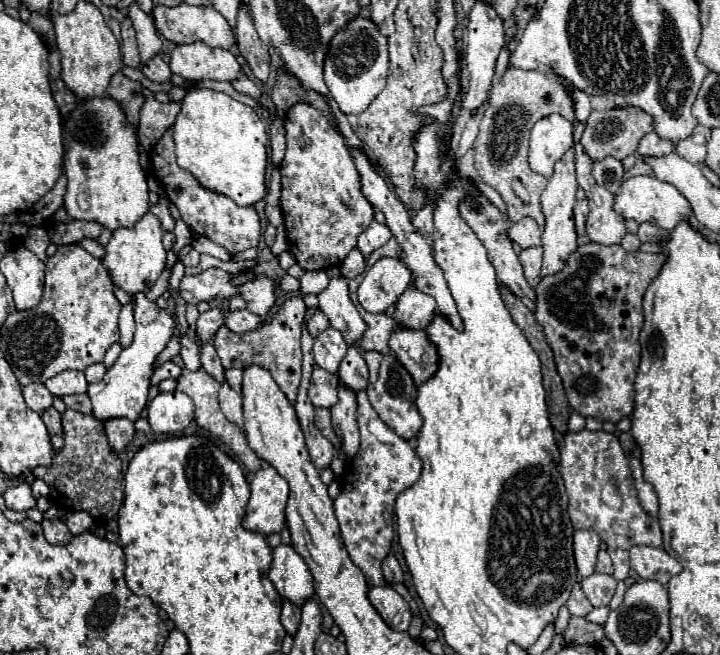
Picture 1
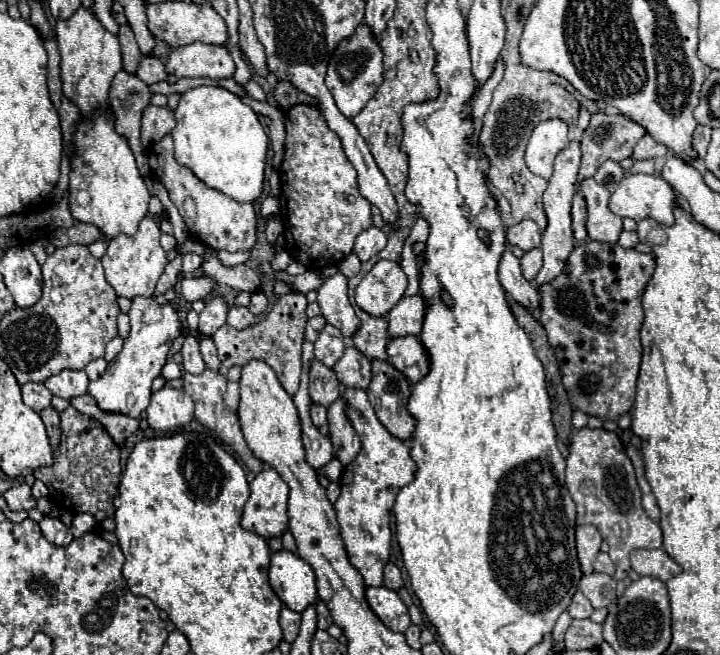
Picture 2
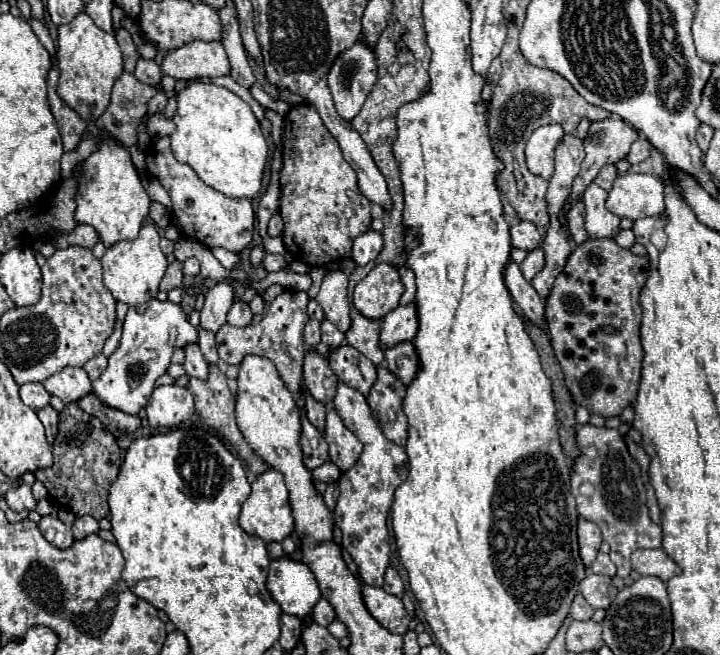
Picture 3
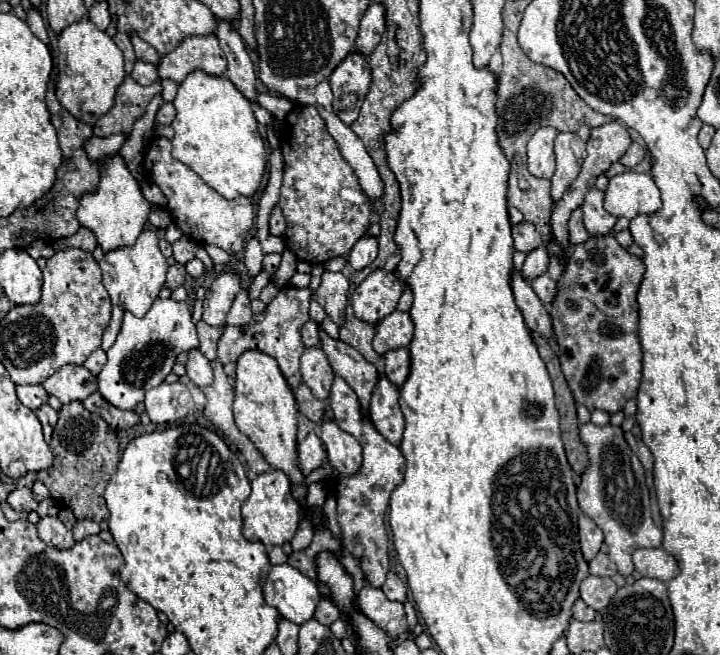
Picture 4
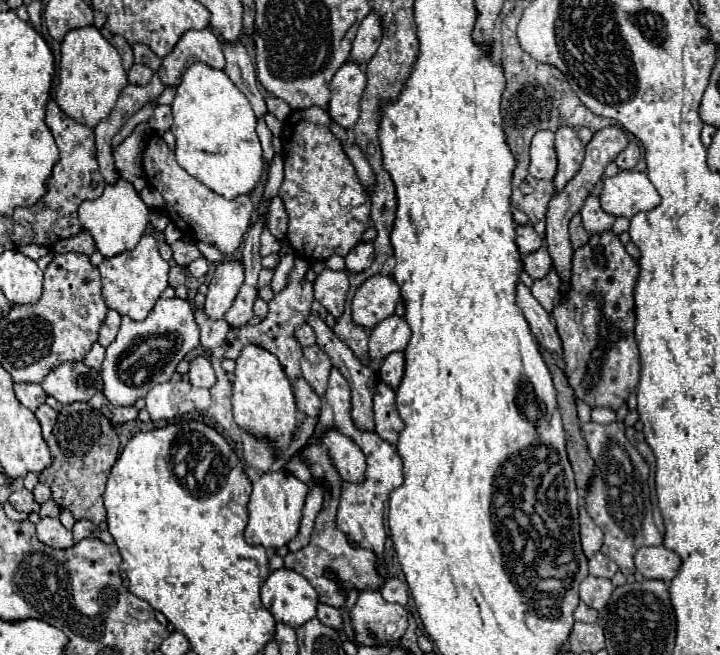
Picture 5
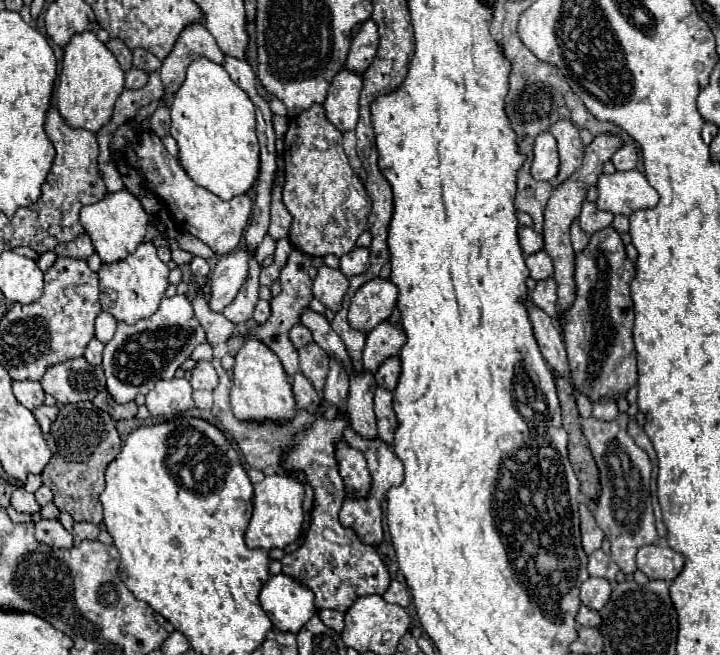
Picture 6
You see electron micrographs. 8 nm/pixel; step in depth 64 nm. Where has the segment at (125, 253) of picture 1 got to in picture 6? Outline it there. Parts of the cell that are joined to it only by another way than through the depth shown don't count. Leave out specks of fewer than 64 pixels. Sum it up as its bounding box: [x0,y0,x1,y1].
[98,242,168,322]

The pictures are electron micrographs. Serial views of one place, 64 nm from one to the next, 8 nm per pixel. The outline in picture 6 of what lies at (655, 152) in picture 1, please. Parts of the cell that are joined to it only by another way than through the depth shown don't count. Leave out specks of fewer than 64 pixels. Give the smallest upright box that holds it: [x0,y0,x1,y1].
[612,146,638,170]

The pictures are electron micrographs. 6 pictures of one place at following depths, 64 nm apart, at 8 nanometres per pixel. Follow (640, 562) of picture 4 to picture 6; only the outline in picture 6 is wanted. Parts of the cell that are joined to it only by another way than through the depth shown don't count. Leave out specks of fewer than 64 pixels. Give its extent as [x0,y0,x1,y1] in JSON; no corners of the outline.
[638,546,684,582]

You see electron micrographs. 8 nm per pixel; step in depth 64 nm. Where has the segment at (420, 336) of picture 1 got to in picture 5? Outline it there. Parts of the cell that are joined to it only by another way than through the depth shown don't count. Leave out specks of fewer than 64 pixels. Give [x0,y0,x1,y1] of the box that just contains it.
[378,352,404,390]

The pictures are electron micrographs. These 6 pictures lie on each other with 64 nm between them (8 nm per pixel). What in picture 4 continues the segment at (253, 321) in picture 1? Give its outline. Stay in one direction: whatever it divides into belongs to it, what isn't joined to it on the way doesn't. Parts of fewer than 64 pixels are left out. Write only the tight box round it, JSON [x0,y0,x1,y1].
[226,288,252,326]

